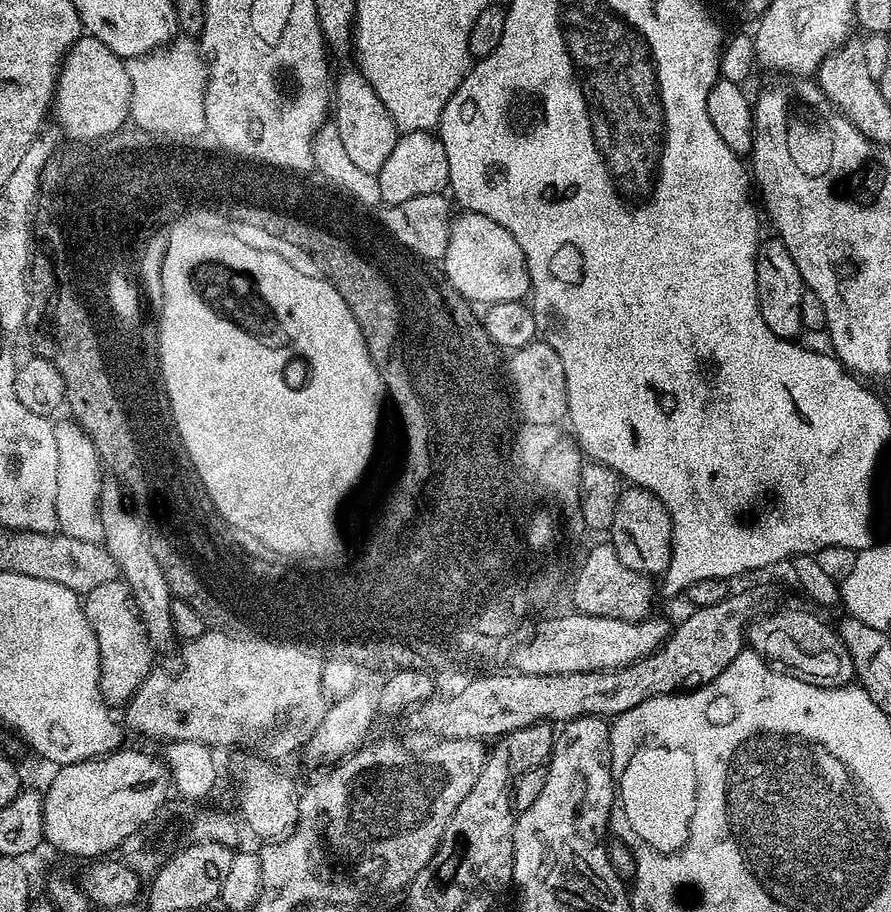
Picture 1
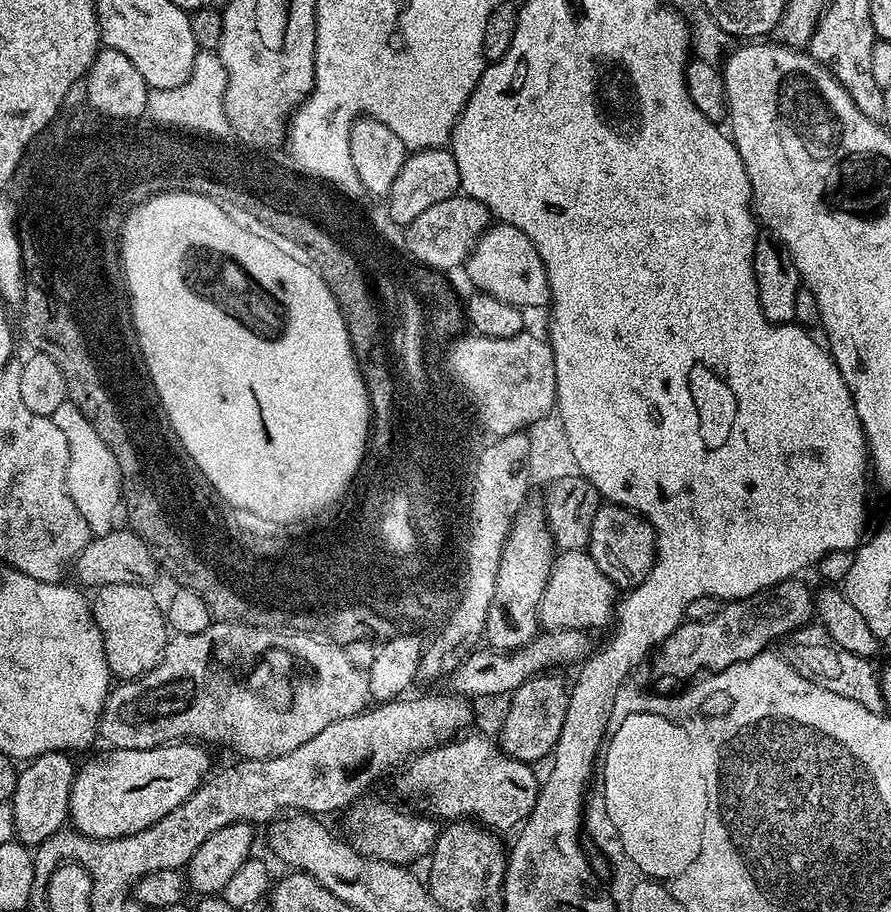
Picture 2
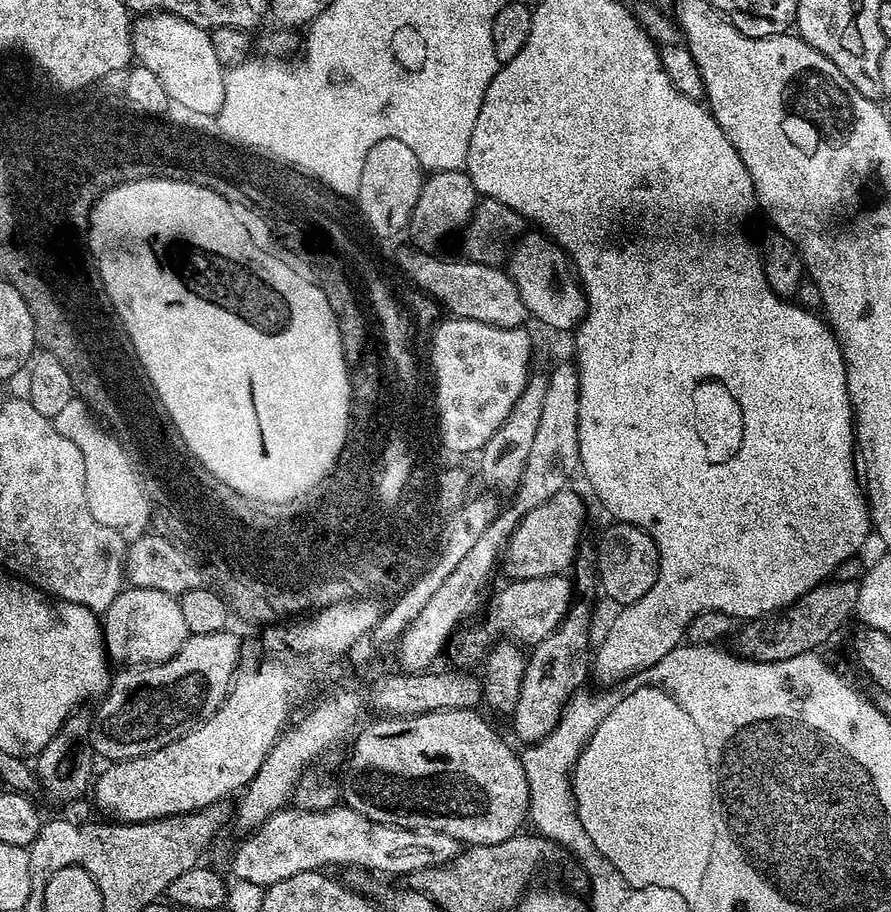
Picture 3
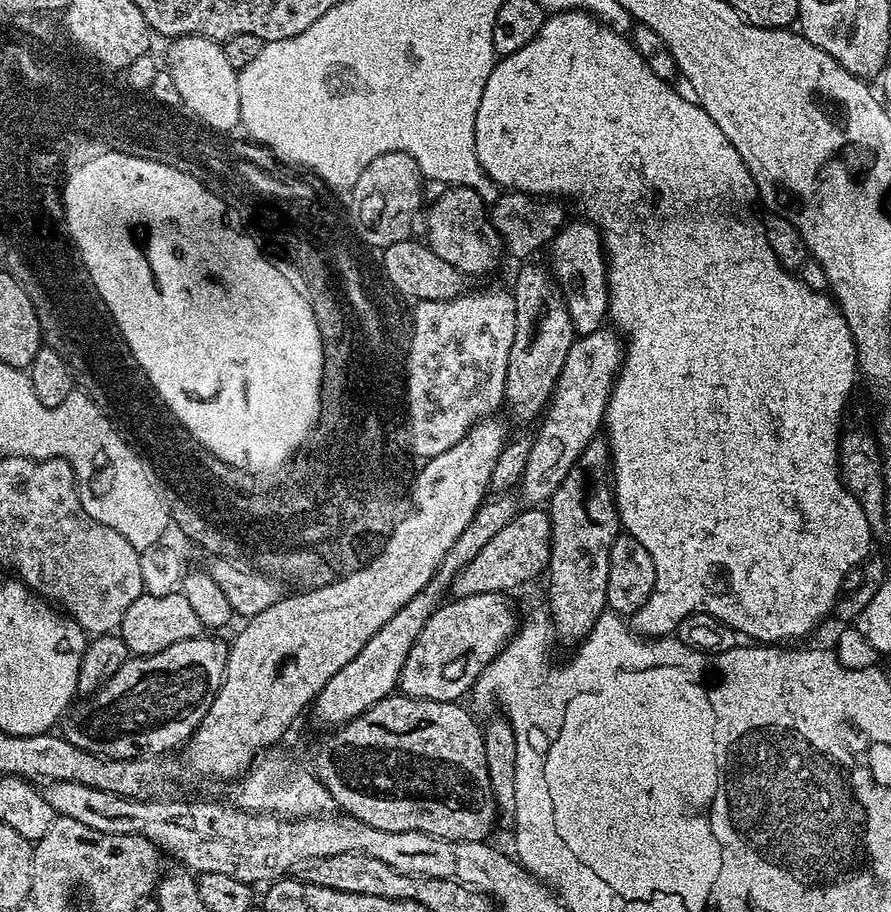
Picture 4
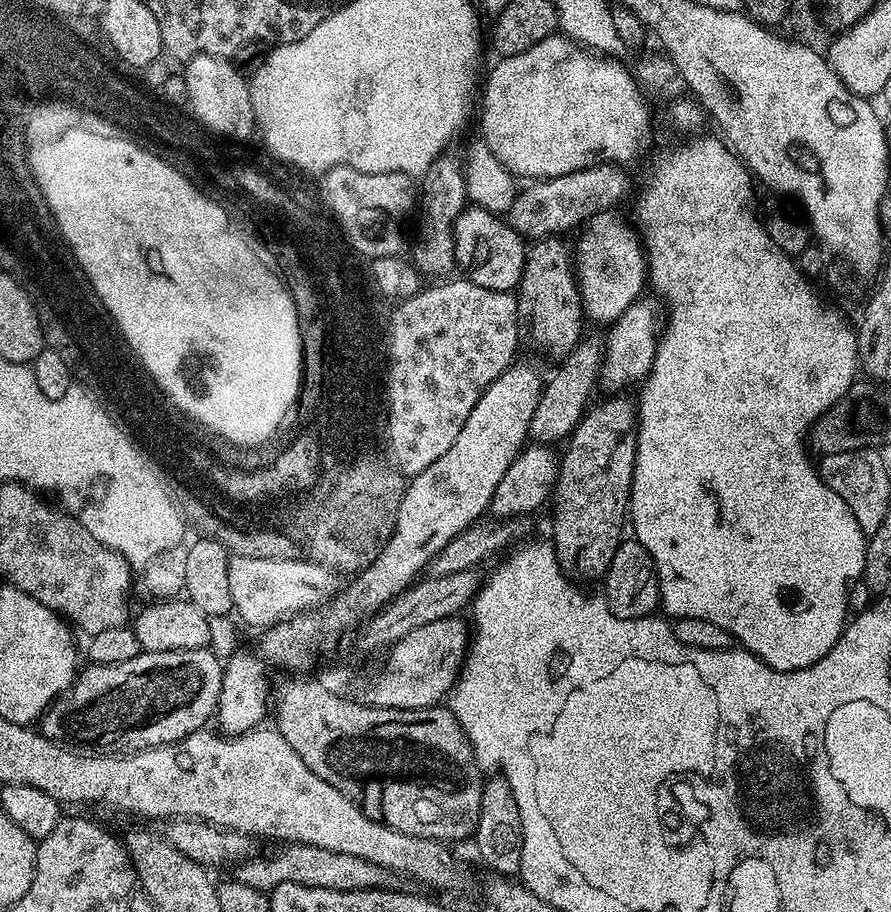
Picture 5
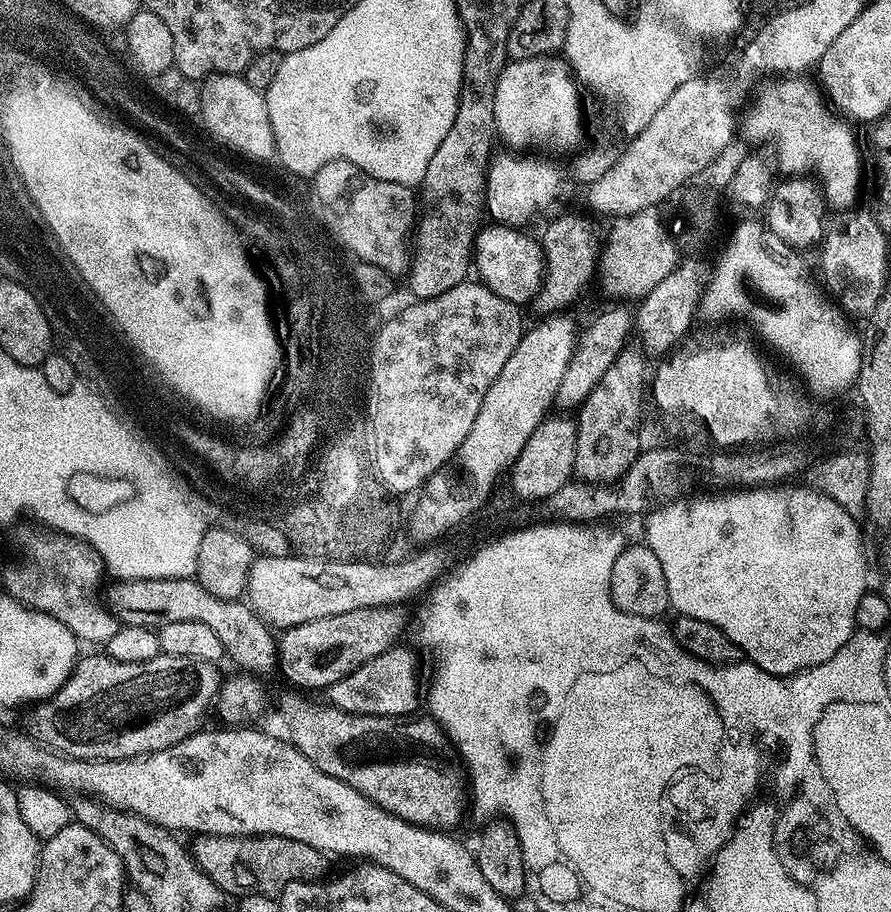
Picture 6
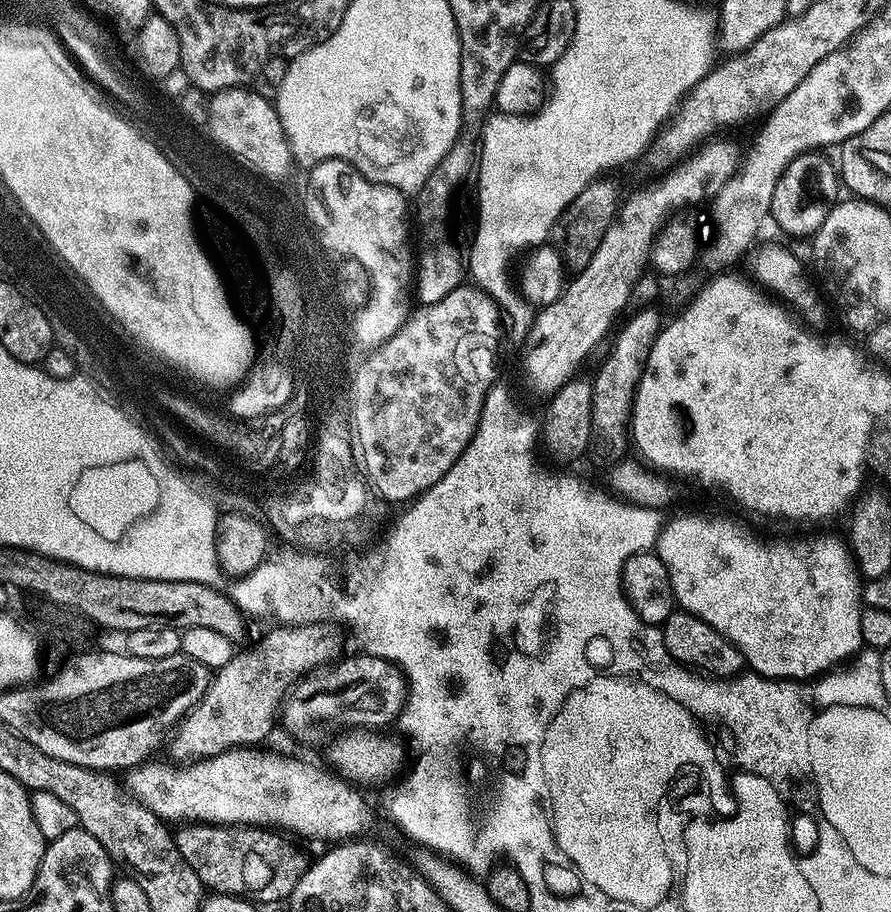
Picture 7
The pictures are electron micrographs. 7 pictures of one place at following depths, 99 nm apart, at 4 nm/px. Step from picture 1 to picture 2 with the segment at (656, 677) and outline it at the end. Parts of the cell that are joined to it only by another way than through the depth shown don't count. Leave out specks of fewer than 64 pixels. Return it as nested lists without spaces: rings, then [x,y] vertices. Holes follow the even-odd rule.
[[[799,577],[783,580],[766,591],[756,592],[747,600],[727,601],[715,615],[704,620],[681,622],[660,643],[654,656],[656,672],[668,680],[686,680],[684,682],[701,674],[722,672],[736,663],[756,657],[771,645],[773,639],[789,637],[809,623],[814,613],[813,591]]]

